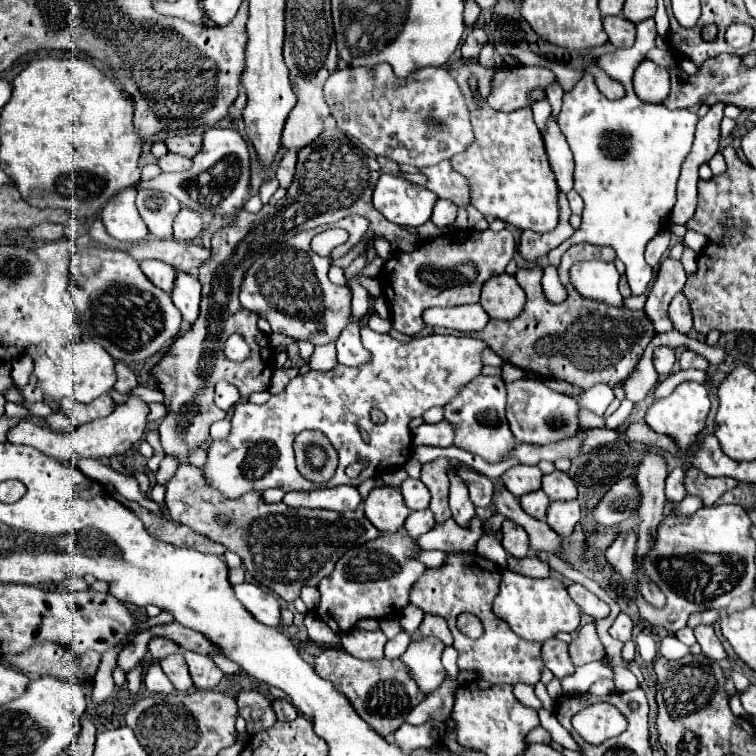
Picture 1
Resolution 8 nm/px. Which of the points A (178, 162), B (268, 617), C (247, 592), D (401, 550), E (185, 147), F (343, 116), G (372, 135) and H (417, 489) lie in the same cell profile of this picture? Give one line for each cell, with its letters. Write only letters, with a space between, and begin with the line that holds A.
A
B C
D
E
F G
H

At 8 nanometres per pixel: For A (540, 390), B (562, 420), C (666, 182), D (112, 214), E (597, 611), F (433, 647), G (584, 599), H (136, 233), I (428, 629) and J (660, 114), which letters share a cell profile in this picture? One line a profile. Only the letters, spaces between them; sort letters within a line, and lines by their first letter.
A B
C J
D H
E G
F
I

